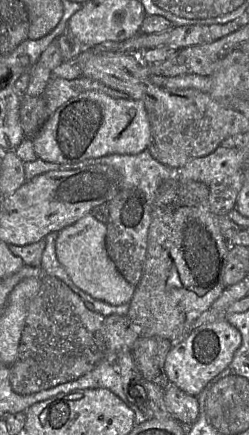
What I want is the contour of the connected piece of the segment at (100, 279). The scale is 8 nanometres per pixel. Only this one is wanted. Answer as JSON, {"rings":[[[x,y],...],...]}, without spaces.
{"rings":[[[88,213],[58,232],[56,256],[77,287],[97,300],[119,306],[130,303],[137,286],[130,284],[109,258],[105,246],[106,232],[106,225]]]}

